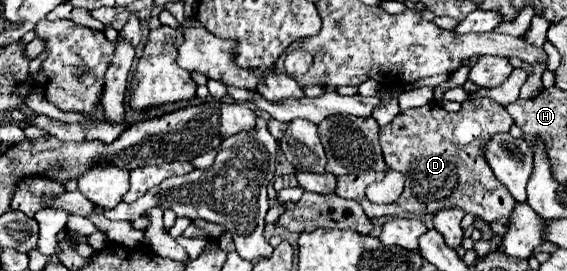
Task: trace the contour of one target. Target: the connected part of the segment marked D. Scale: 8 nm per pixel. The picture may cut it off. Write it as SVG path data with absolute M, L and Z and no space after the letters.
M478 98L462 104L460 112L446 112L440 104L430 102L420 108L400 112L388 128L380 128L380 146L386 166L406 176L402 196L392 206L374 206L366 200L364 190L368 184L382 180L384 174L355 176L347 173L336 178L336 194L362 204L368 218L380 216L420 216L436 214L446 208L460 208L466 214L474 214L486 222L496 218L508 218L516 200L510 192L492 176L492 168L484 160L484 144L498 132L510 132L512 116L494 100Z

